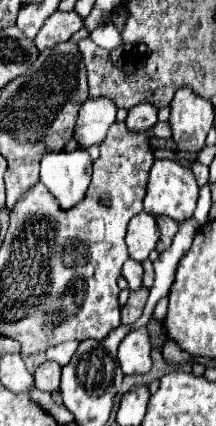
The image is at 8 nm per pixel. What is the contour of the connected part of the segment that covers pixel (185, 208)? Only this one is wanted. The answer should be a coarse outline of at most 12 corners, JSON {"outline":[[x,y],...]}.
{"outline":[[155,160],[145,212],[177,222],[193,216],[199,186],[191,168]]}

